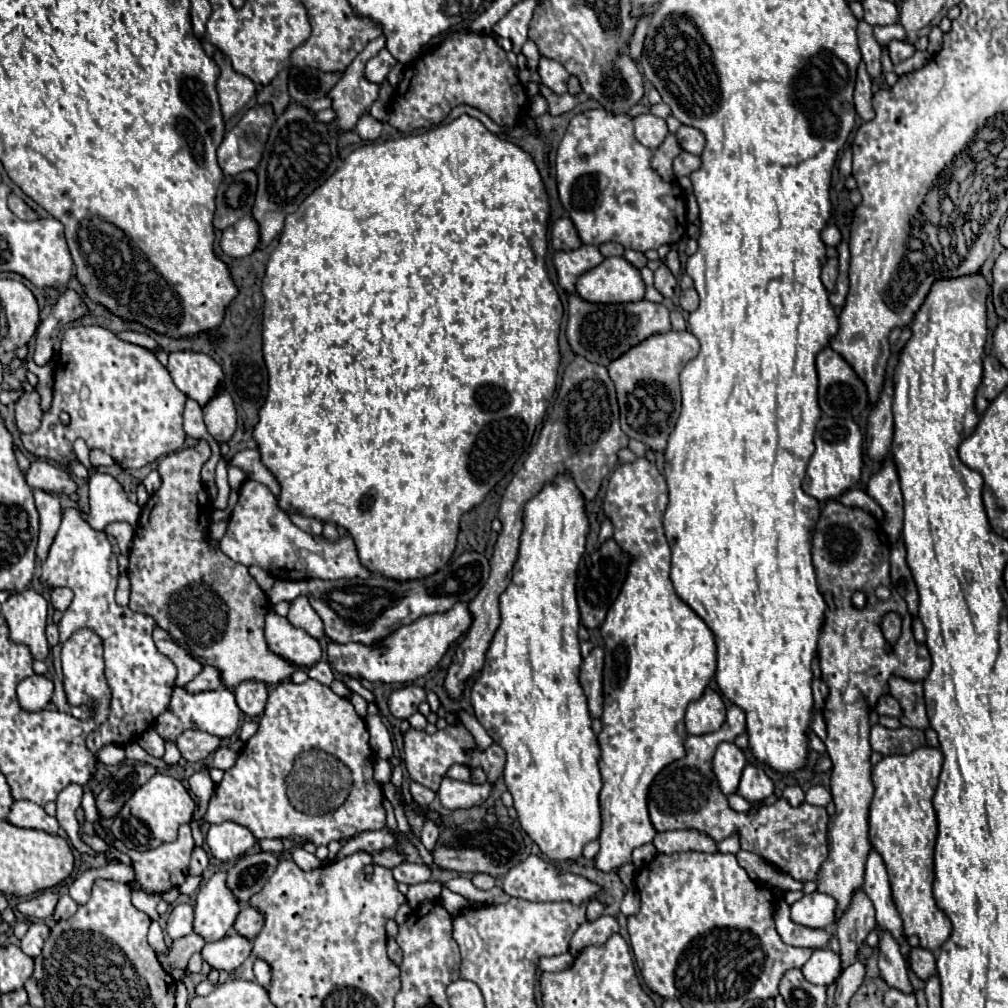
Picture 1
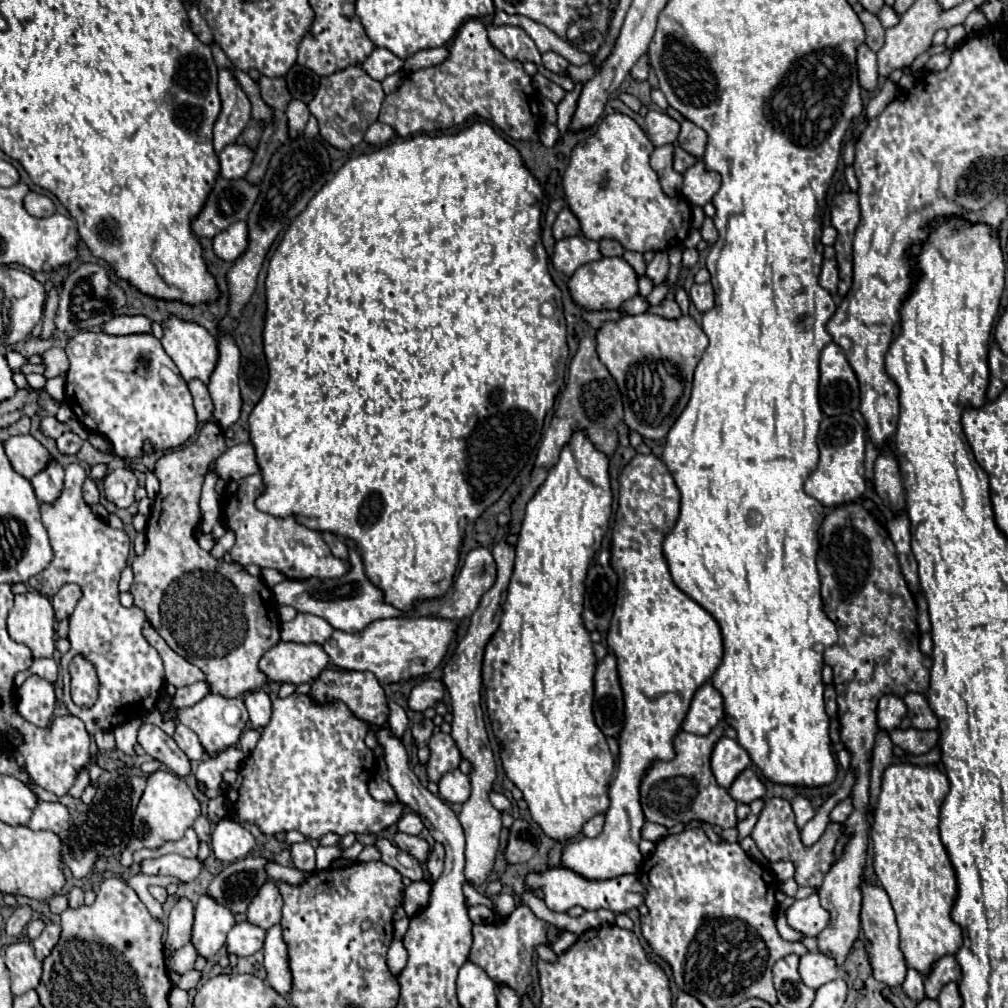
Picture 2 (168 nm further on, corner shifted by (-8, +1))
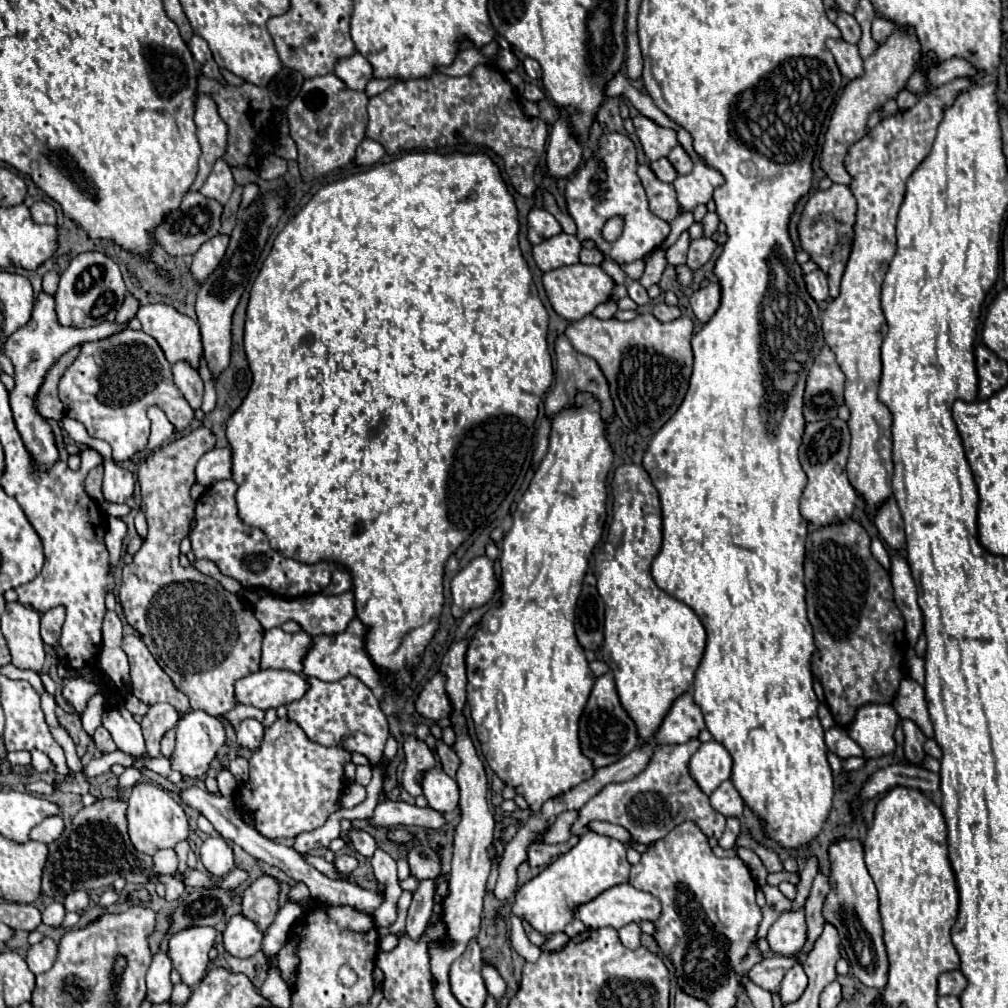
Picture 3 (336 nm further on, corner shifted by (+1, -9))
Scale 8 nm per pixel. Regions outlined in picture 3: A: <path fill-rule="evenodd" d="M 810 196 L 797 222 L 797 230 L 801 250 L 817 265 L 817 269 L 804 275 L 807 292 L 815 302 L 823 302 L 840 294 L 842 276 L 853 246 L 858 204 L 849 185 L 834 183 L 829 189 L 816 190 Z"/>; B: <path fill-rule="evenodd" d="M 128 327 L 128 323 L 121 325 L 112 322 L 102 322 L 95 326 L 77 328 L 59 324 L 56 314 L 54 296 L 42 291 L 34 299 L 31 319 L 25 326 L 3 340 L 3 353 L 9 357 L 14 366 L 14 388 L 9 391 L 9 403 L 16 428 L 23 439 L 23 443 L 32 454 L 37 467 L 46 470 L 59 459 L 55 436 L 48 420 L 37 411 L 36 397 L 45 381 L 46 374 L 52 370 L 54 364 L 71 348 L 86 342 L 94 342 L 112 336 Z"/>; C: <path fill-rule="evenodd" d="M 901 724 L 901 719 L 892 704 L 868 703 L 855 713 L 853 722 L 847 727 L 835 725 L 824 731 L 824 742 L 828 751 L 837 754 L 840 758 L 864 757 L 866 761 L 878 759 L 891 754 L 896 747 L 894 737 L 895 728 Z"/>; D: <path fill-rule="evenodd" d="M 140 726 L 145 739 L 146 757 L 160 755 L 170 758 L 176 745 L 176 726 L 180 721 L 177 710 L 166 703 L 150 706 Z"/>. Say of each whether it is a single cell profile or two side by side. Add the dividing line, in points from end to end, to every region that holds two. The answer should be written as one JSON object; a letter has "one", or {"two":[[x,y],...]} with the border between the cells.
{"A":{"two":[[817,269],[820,269],[826,277],[827,293],[830,296]]},"B":"one","C":{"two":[[844,727],[845,732],[862,749],[864,756]]},"D":{"two":[[175,729],[171,727],[162,735],[159,743],[161,754]]}}

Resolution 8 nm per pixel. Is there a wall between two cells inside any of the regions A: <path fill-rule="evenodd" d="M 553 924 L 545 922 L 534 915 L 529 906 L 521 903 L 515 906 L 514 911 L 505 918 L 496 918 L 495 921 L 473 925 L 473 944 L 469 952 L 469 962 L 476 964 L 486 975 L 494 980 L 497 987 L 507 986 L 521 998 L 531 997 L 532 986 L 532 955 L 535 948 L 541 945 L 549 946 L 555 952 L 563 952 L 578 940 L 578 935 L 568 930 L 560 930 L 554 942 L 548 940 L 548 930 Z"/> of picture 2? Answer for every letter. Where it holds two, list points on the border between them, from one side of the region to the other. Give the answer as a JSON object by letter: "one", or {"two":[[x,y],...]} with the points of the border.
{"A":"one"}

